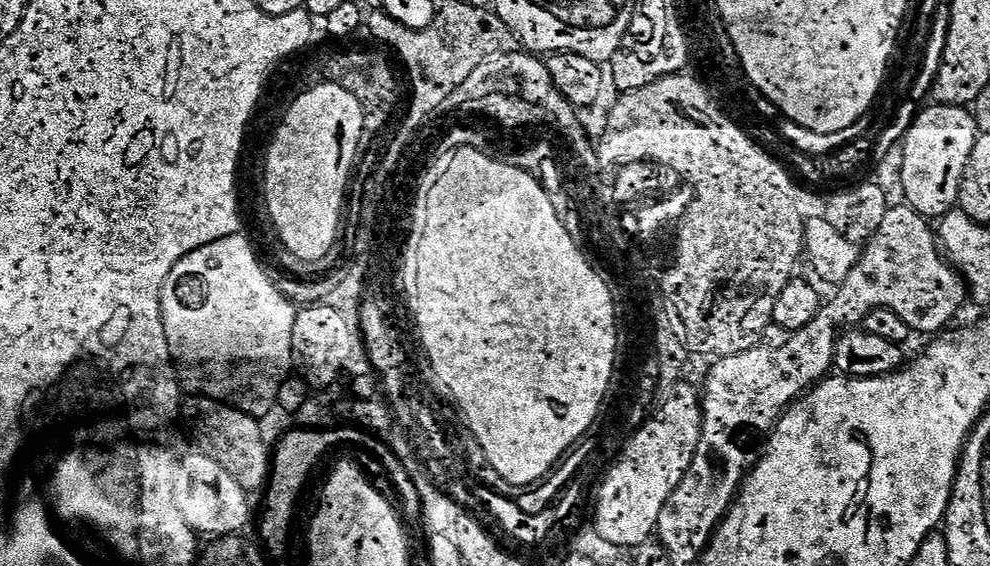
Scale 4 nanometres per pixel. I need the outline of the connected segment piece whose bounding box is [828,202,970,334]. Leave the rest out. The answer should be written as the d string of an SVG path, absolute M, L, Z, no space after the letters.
M908 202L889 207L876 236L869 240L860 260L839 285L836 295L840 297L840 308L828 312L828 316L836 316L842 326L856 326L871 308L887 310L891 304L912 302L918 308L934 308L934 334L943 333L970 292L965 277L946 259L933 225L931 228L928 224L931 223Z

